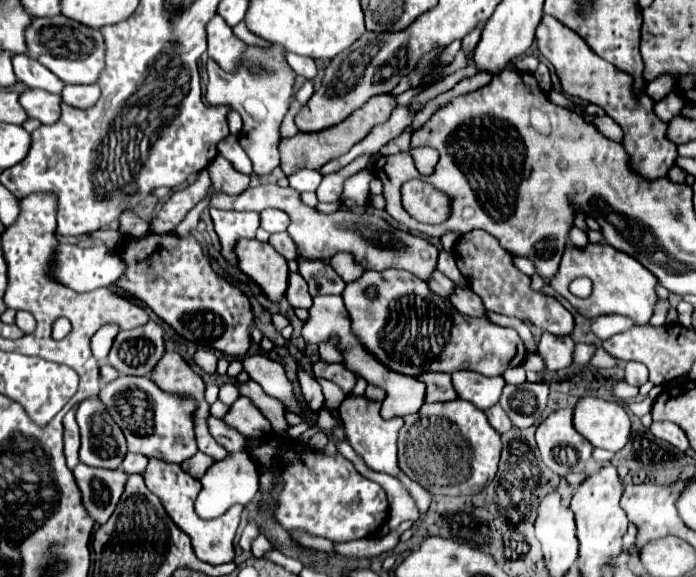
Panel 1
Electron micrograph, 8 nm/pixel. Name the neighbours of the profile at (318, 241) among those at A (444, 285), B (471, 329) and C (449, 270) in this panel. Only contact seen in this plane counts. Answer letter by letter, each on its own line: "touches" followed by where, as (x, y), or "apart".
A: touches (430, 275)
B: touches (397, 268)
C: touches (437, 259)

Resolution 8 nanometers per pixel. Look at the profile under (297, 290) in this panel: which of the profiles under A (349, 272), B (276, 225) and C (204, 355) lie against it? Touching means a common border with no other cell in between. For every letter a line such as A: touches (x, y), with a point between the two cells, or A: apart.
A: apart
B: apart
C: apart

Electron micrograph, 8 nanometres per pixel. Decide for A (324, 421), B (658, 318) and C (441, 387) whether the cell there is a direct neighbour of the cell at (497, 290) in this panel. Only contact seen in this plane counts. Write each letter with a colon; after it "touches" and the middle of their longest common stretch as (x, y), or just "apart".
A: apart
B: apart
C: apart

